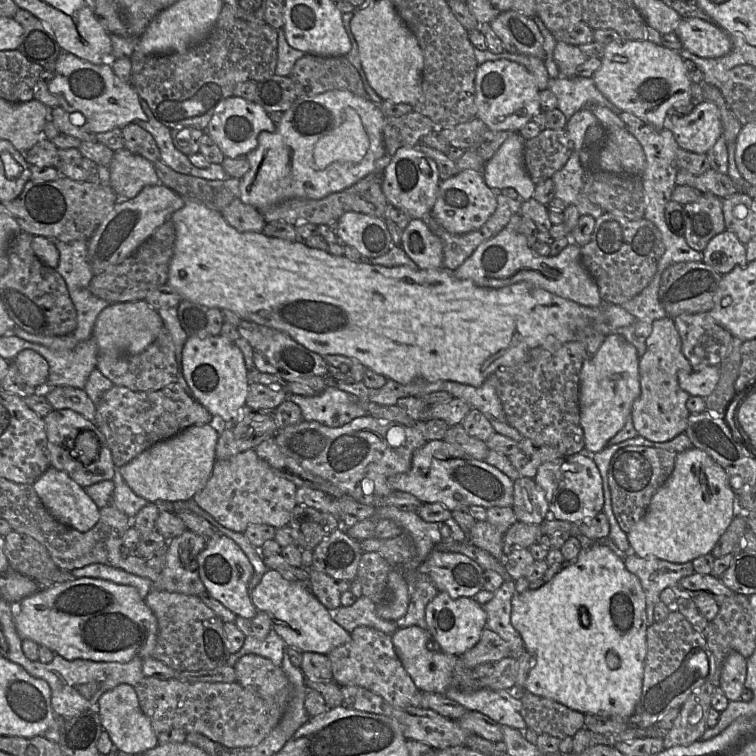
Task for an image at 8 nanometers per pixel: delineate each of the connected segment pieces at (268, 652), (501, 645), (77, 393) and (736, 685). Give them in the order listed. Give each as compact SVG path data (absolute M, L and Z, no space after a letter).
M272 628L264 640L246 636L239 651L229 656L226 666L234 668L235 663L246 654L256 654L271 660L275 665L282 666L284 653L287 647L283 638Z
M484 628L479 642L461 657L463 665L473 670L483 663L497 663L510 656L507 643L489 628Z
M58 386L44 389L46 400L53 410L69 409L81 414L91 422L95 422L96 404L83 389L70 386Z
M730 652L724 660L719 685L729 701L741 701L746 675L747 659L739 652Z

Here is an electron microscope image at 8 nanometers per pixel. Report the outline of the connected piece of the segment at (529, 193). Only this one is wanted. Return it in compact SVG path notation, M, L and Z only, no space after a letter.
M519 133L513 134L487 162L482 175L489 188L513 188L526 201L533 198L536 185L524 167L524 144Z

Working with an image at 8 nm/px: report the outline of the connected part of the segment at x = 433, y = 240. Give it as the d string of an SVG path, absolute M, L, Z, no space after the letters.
M411 219L402 231L401 247L419 269L443 267L443 242L421 219Z

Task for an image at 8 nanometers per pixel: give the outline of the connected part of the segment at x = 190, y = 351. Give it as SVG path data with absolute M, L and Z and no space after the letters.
M220 335L205 338L188 337L182 352L182 374L189 385L194 398L203 405L213 416L221 417L225 422L231 422L238 418L240 409L246 405L250 382L248 380L248 369L240 349Z

